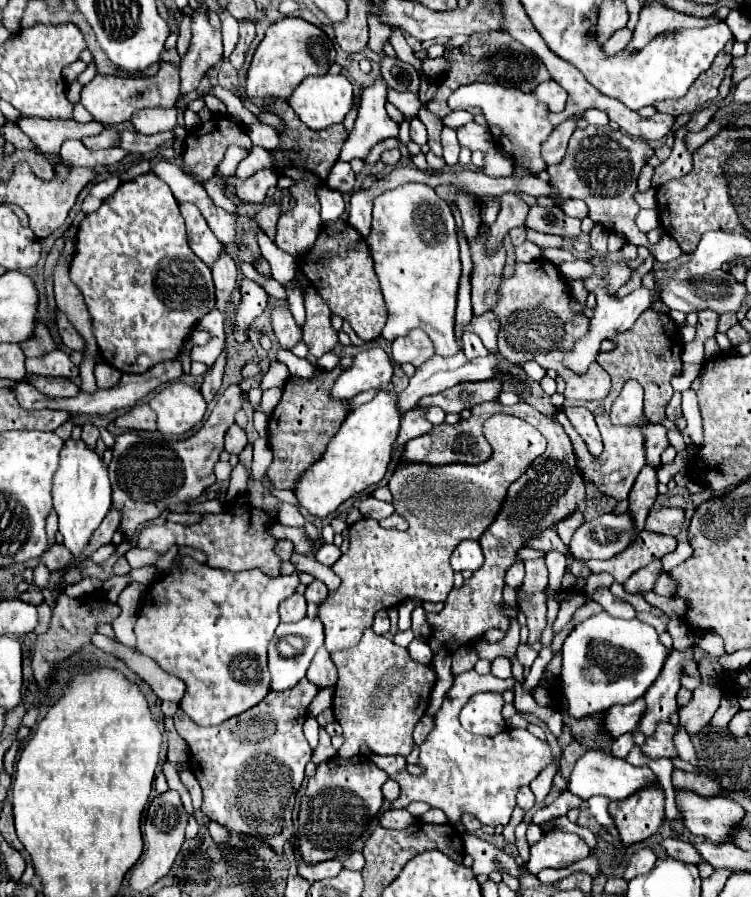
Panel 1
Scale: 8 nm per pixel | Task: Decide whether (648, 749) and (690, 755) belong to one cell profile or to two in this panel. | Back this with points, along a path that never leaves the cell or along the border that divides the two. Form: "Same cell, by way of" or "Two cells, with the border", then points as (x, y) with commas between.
Two cells, with the border (675, 724), (676, 733), (673, 737), (673, 743), (674, 748), (677, 752), (677, 757)

